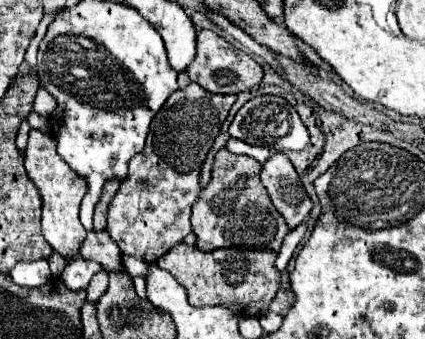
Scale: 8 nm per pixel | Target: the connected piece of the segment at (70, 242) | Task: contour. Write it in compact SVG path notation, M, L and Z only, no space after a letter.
M39 130L29 132L29 142L25 148L25 168L43 198L43 236L53 246L53 250L69 262L79 254L87 234L79 222L79 204L87 192L87 184L59 158L59 154L55 152L53 136Z

